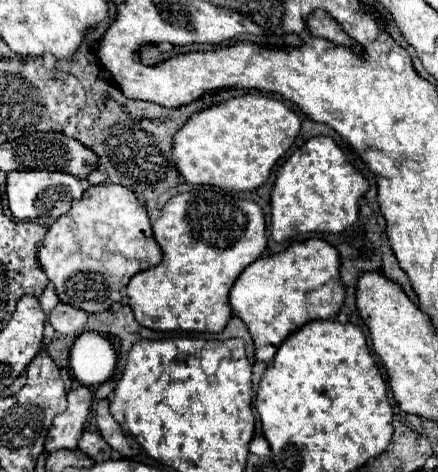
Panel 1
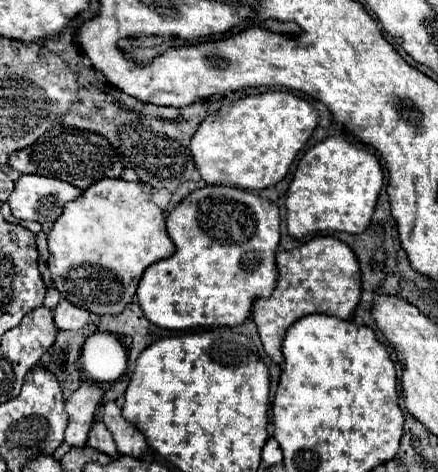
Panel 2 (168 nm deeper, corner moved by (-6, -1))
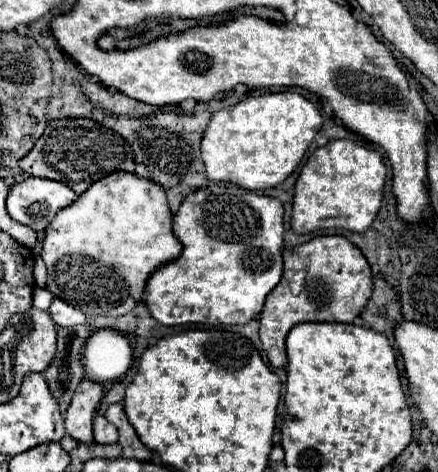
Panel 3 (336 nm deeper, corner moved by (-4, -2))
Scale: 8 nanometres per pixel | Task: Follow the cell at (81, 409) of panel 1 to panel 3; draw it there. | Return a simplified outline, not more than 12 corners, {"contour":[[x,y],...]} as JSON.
{"contour":[[81,382],[65,412],[67,436],[93,444],[91,422],[103,390]]}

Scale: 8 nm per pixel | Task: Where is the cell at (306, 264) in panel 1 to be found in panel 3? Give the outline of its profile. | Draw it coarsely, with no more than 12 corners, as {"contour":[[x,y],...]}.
{"contour":[[343,236],[283,252],[261,312],[275,368],[301,322],[353,322],[371,268]]}

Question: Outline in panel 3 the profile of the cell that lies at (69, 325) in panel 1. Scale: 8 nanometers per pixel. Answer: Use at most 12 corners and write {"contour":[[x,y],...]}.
{"contour":[[53,300],[49,312],[61,328],[73,328],[87,320],[81,310]]}

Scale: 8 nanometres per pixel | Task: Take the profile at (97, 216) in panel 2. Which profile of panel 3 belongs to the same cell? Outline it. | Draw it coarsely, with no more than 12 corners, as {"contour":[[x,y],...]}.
{"contour":[[113,172],[45,228],[47,290],[123,316],[181,244],[165,190]]}

